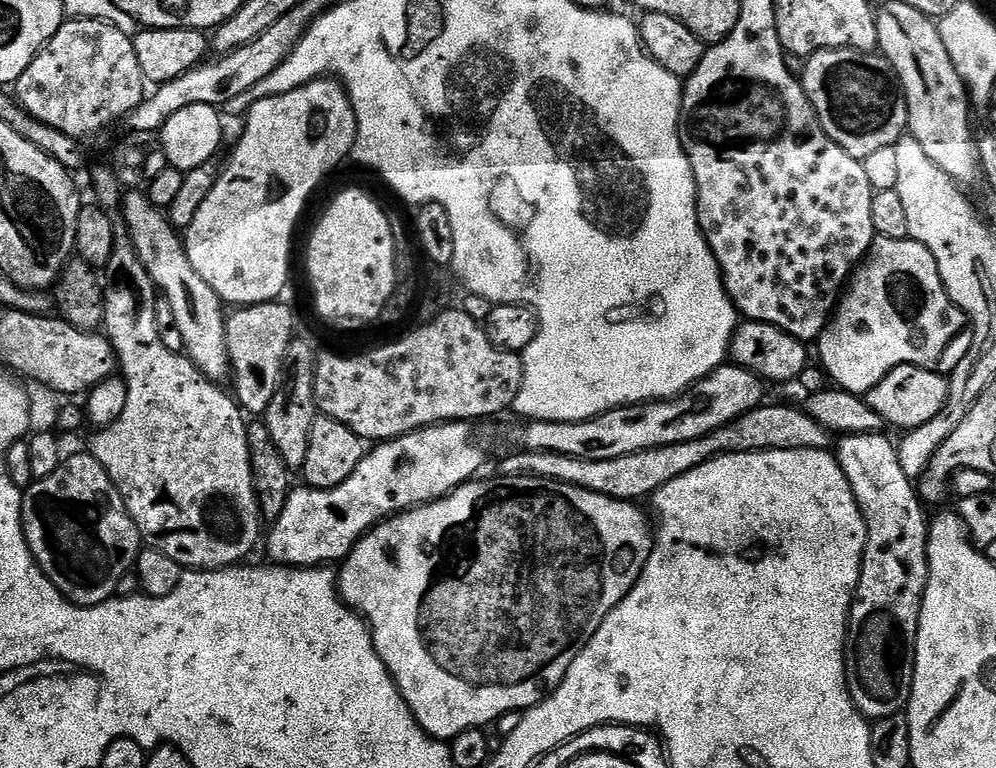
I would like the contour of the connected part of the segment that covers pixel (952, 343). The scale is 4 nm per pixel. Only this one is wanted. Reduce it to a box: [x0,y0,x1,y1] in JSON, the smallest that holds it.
[819,254,973,397]

